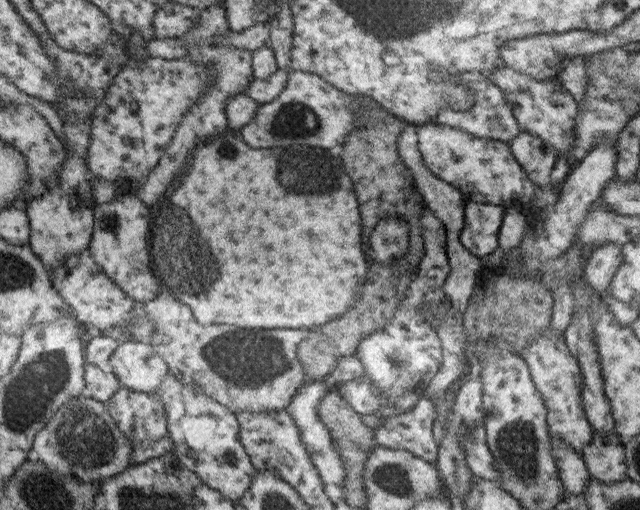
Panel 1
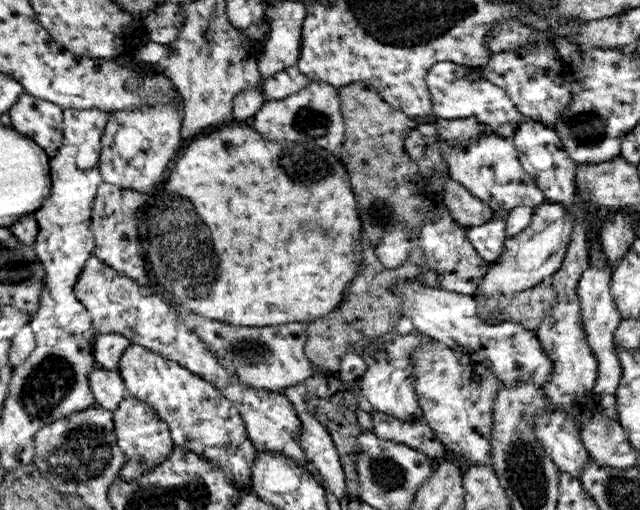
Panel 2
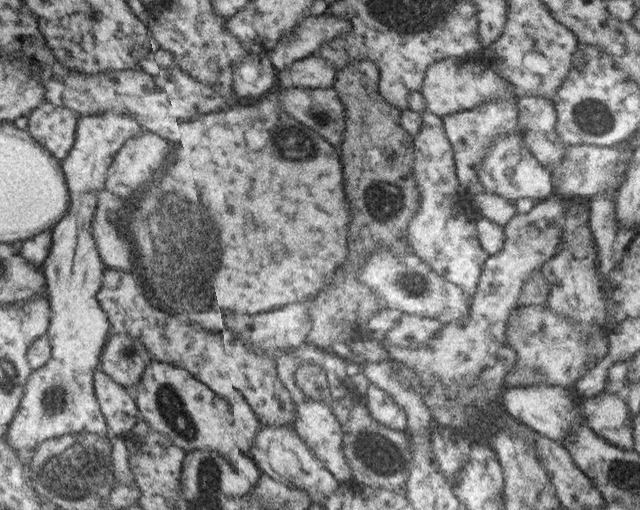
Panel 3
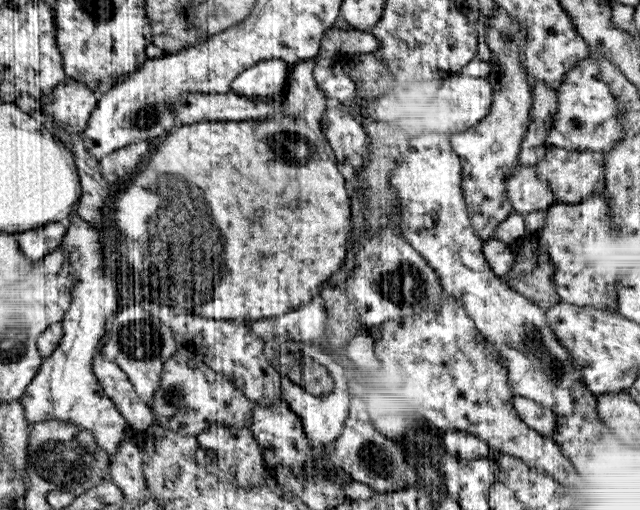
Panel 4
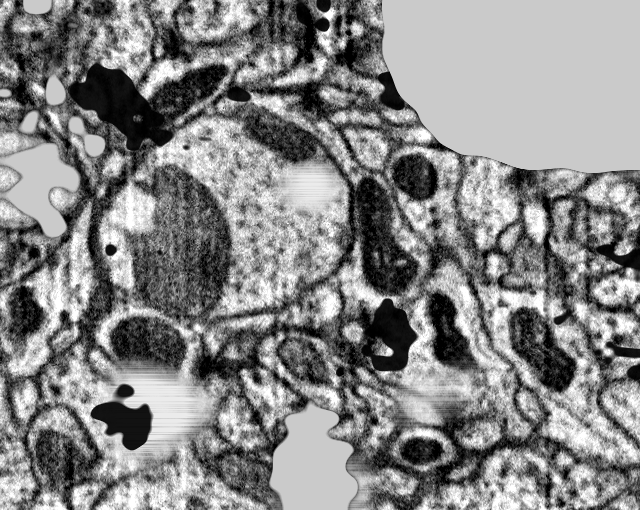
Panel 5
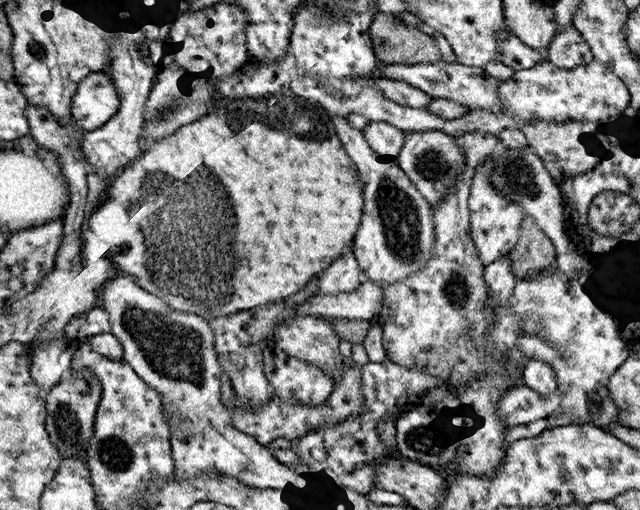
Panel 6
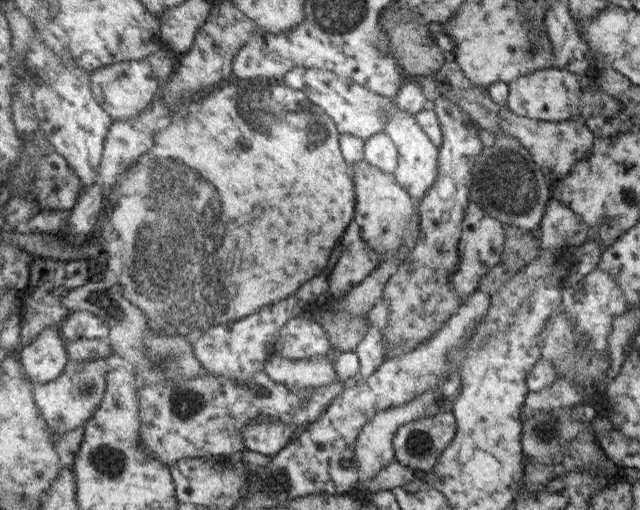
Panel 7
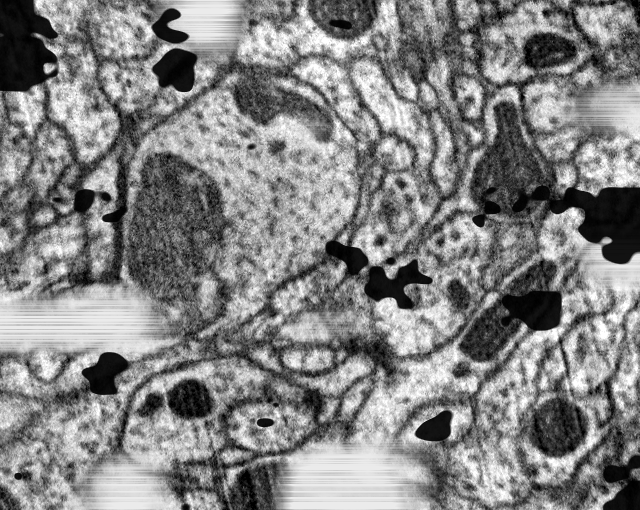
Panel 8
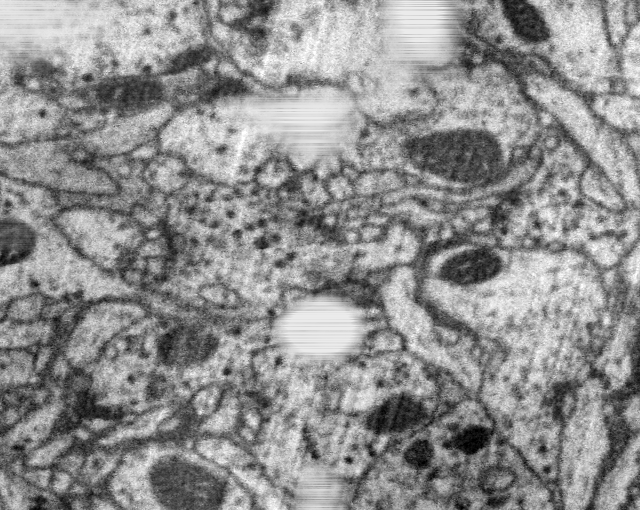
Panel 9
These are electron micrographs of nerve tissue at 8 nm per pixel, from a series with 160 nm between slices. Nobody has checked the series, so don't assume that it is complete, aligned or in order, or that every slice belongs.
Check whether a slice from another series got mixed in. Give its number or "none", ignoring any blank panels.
9

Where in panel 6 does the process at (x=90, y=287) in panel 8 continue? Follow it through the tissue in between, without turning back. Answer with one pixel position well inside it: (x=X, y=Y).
(x=174, y=351)

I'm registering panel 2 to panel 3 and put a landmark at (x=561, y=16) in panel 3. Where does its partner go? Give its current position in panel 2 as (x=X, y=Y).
(x=563, y=27)

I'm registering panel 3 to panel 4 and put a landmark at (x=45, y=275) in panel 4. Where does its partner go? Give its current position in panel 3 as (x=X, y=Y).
(x=47, y=286)

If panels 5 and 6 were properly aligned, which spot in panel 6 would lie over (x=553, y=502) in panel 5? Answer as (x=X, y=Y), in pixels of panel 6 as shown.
(x=564, y=492)

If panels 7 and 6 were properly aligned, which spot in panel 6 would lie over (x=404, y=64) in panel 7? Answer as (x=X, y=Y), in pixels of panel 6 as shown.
(x=415, y=54)

